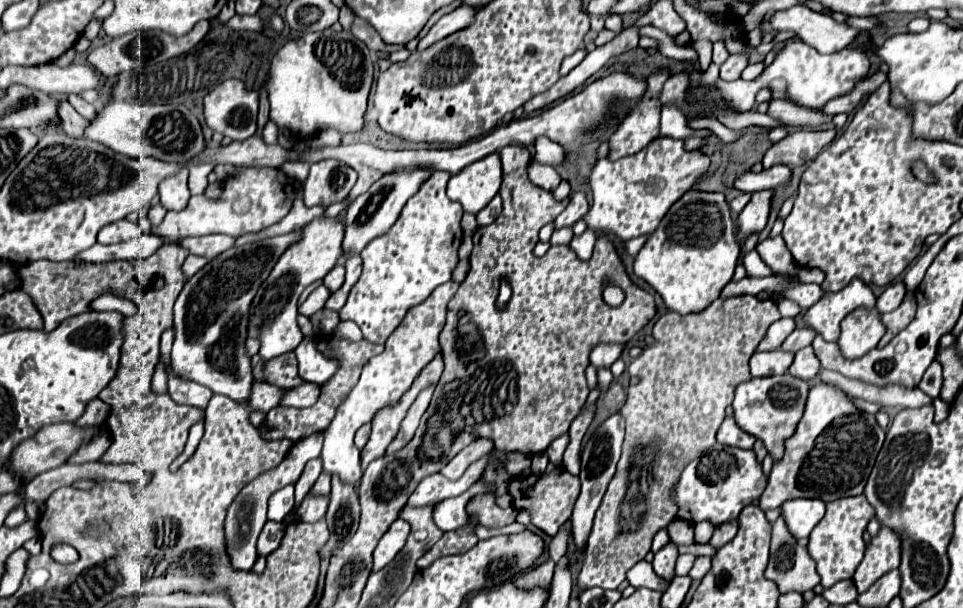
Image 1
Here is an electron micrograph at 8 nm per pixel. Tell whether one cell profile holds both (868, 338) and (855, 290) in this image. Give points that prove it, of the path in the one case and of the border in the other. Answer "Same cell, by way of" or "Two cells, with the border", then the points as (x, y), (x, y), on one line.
Two cells, with the border (837, 342), (841, 335), (841, 322), (850, 313), (852, 313), (852, 311), (855, 311), (856, 309), (858, 309), (858, 307), (875, 308)

